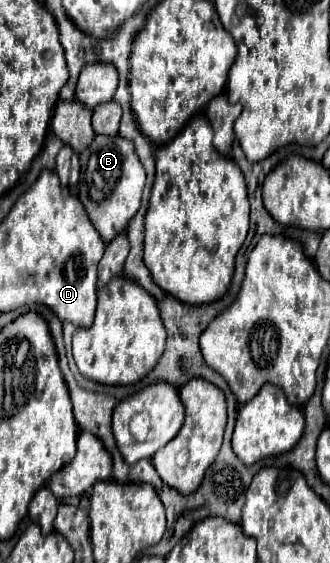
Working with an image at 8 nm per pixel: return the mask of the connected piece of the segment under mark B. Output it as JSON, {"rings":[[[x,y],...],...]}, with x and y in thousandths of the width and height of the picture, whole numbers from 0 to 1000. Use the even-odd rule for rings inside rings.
{"rings":[[[291,242],[279,256],[242,274],[242,323],[230,330],[230,345],[255,362],[255,373],[303,416],[303,423],[327,433],[352,416],[382,412],[388,394],[424,369],[430,337],[442,323],[436,295],[418,284],[418,274],[394,249],[370,242]]]}

